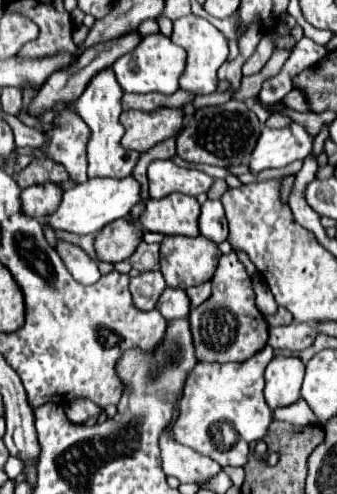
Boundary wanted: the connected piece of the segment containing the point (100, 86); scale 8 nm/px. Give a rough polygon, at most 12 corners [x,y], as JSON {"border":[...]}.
{"border":[[112,67],[90,79],[76,113],[92,129],[88,177],[126,177],[122,95]]}

